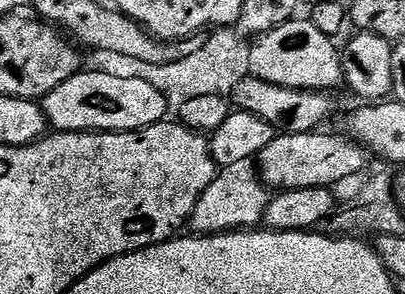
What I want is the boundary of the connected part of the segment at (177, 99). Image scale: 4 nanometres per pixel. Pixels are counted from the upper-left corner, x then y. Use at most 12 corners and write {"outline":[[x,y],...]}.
{"outline":[[229,27],[169,64],[114,50],[88,72],[142,79],[178,109],[248,76],[248,42]]}

